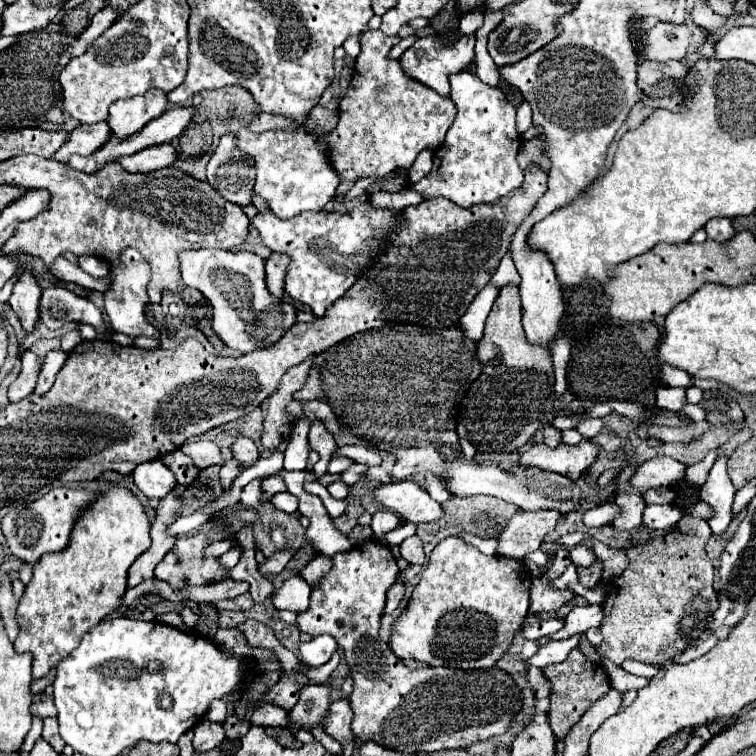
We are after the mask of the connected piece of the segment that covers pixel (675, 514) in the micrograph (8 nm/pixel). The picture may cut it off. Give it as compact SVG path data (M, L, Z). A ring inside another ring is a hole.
M647 505L643 511L643 525L649 529L671 529L683 517L681 507L677 505Z

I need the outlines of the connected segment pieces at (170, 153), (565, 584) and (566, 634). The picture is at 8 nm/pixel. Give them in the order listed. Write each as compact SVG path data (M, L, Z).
M163 143L163 145L153 145L147 147L131 157L121 159L119 163L123 165L123 169L131 171L131 173L149 173L161 167L169 167L177 161L179 157L175 157L175 147L171 143Z
M571 563L571 565L565 569L565 573L555 579L553 585L559 587L559 589L571 589L571 587L575 585L575 565Z
M585 605L585 607L573 607L569 615L565 617L565 627L551 635L551 639L569 639L577 633L585 633L587 629L599 627L603 617L603 611L599 605Z

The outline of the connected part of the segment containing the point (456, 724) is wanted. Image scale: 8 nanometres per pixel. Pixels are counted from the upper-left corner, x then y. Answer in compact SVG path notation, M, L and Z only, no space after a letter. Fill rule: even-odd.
M367 541L349 553L333 555L333 569L321 579L321 583L311 591L311 605L307 611L299 613L297 627L309 635L331 635L337 645L345 651L351 677L355 679L349 703L353 709L351 729L359 741L375 741L387 749L405 753L439 753L445 749L465 749L477 741L485 741L495 735L503 735L515 715L521 711L521 689L515 685L507 671L497 667L491 669L449 669L449 667L419 667L409 669L399 657L393 655L387 643L377 635L379 621L383 617L385 593L397 581L399 567L389 547L375 541Z

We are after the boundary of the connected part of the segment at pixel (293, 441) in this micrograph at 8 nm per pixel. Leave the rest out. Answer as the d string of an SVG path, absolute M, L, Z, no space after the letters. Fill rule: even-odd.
M301 419L295 423L293 433L285 447L285 471L305 471L307 469L307 457L309 457L309 421Z

